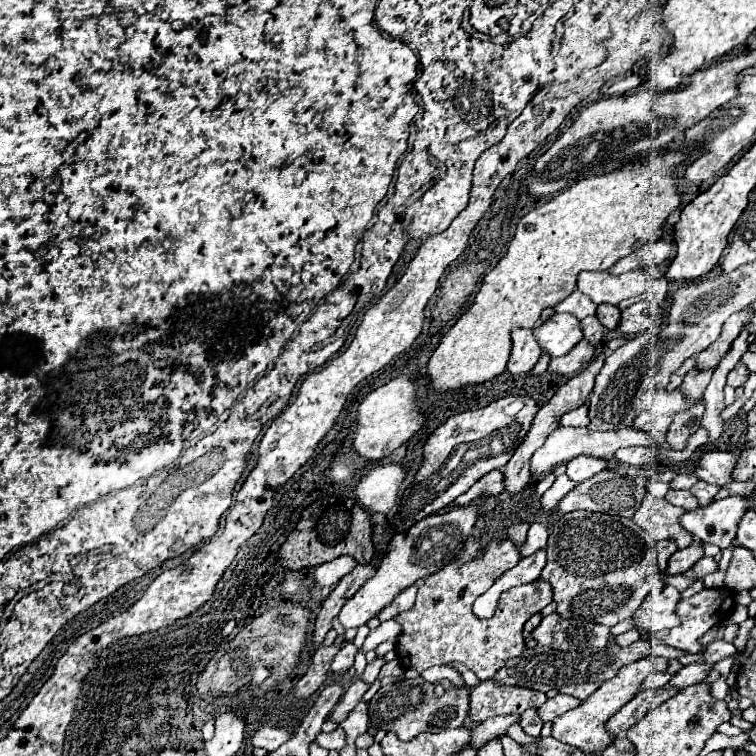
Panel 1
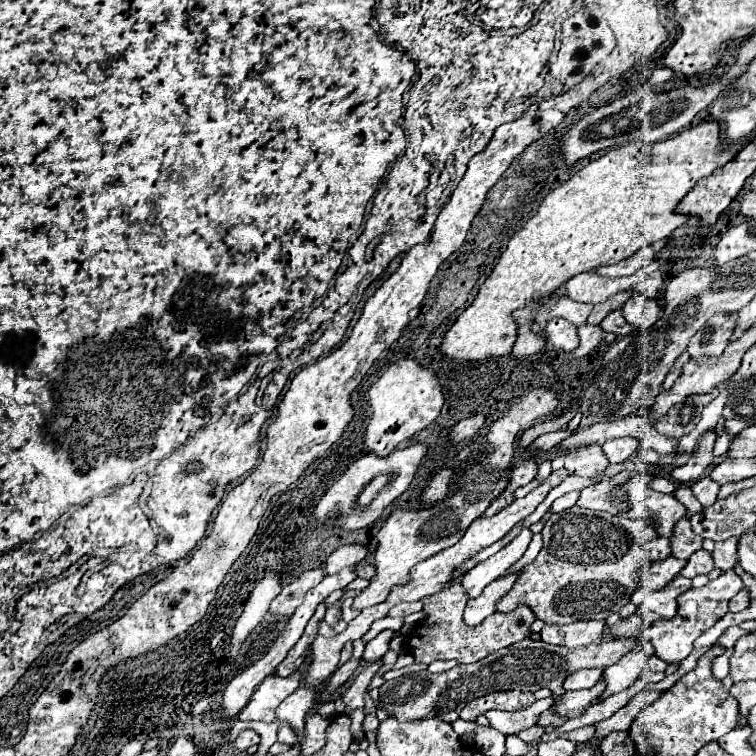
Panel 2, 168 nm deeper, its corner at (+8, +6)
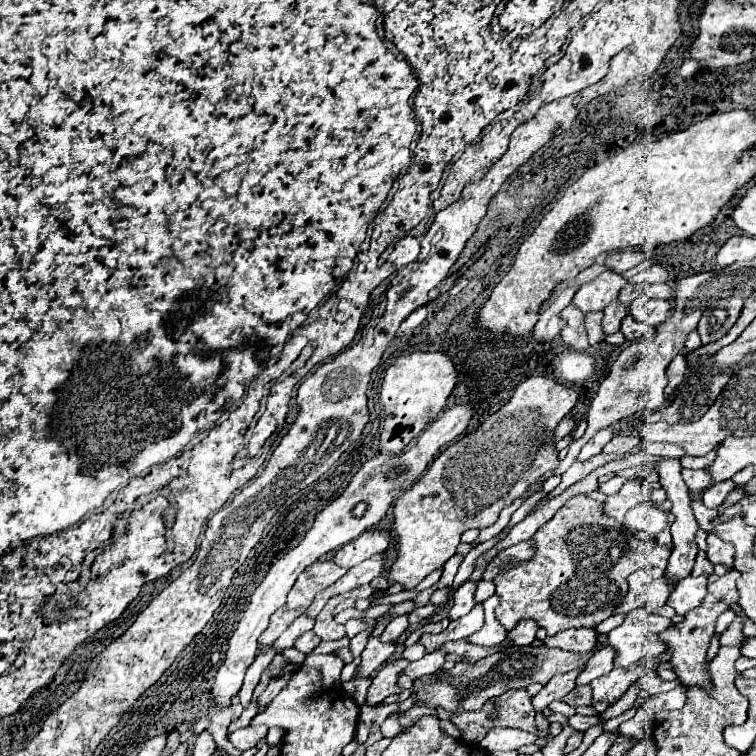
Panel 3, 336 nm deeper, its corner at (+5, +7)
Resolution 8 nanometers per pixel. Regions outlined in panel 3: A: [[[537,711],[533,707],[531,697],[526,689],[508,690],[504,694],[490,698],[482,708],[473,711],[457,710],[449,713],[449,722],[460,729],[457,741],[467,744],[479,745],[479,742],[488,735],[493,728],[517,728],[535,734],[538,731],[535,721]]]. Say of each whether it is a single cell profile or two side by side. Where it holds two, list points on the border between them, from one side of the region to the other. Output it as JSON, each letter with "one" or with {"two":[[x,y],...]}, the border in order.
{"A":"one"}

